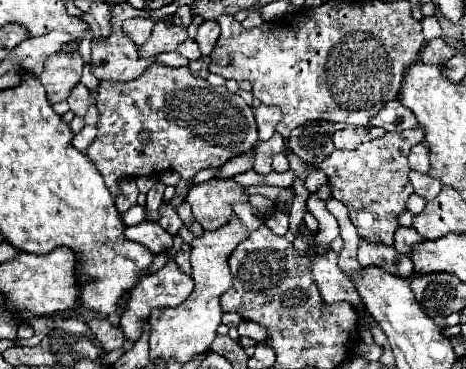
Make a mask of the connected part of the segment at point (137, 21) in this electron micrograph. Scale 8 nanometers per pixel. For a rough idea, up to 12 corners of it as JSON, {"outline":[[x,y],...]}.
{"outline":[[130,18],[124,34],[140,46],[148,40],[154,20]]}

